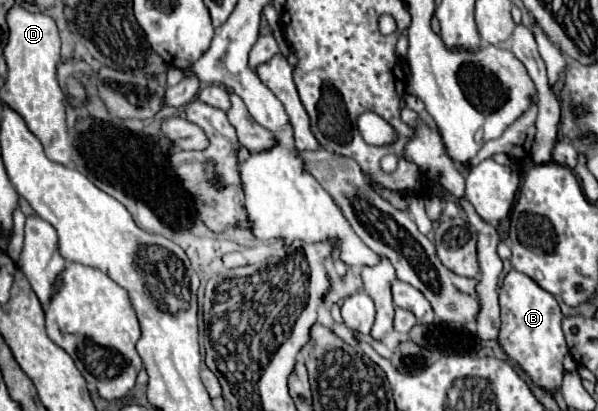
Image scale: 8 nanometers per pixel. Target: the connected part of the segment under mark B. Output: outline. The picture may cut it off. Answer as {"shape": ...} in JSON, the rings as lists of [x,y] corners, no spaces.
{"shape":[[[510,271],[500,287],[500,311],[502,311],[502,329],[498,343],[506,351],[506,355],[518,363],[518,367],[532,379],[532,383],[544,389],[548,395],[552,391],[560,391],[564,367],[562,361],[568,355],[568,347],[562,333],[562,311],[558,307],[556,297],[546,289],[540,289],[530,277],[524,273]]]}

